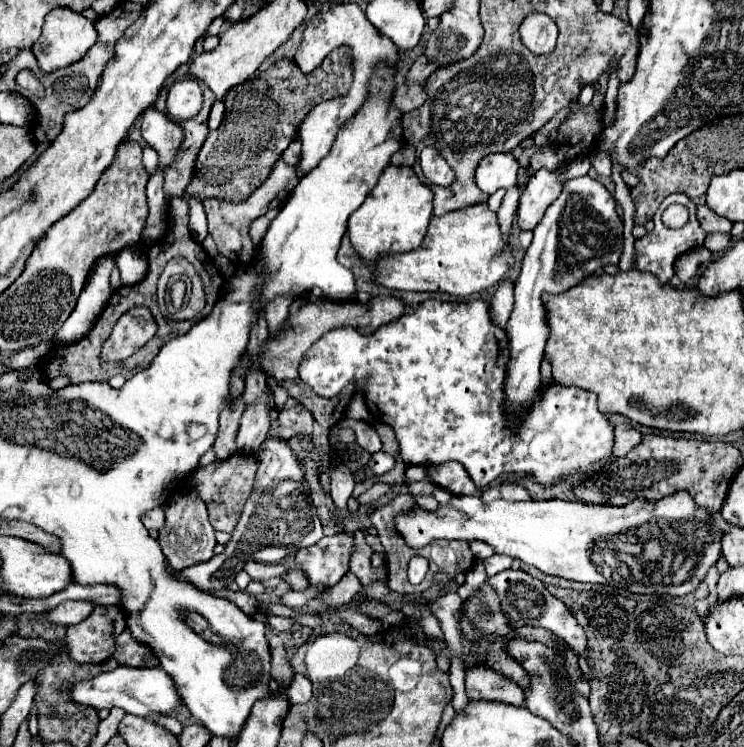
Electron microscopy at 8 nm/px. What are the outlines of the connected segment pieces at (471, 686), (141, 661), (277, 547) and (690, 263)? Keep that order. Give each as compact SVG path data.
M466 656L466 692L470 700L504 702L512 706L524 706L524 690L488 668L474 666L472 658Z
M124 630L118 638L116 638L116 652L114 652L114 660L120 664L128 664L134 668L156 668L160 666L156 654L152 652L150 646L144 646L140 642L136 642L130 636L130 630Z
M266 440L256 456L260 458L260 468L256 472L254 490L244 504L244 510L238 518L230 542L224 546L224 552L212 556L208 562L190 566L188 570L172 572L176 578L186 580L200 590L214 592L228 588L236 580L236 574L242 572L246 562L254 560L278 564L282 558L298 552L300 548L316 544L324 536L322 522L310 498L308 482L292 448L280 440Z
M698 248L698 250L692 250L688 254L682 254L676 264L674 264L674 270L676 270L676 276L680 278L682 284L690 284L698 270L710 262L710 250L706 248Z

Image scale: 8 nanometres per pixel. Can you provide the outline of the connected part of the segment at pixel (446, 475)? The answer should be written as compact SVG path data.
M444 462L440 466L430 466L428 474L434 484L442 486L452 494L480 494L482 490L468 478L460 462Z

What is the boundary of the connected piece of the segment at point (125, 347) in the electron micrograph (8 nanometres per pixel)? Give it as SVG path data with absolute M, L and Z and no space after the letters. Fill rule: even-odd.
M132 308L116 322L110 338L104 342L100 358L106 362L120 362L140 350L156 336L156 322L148 308Z

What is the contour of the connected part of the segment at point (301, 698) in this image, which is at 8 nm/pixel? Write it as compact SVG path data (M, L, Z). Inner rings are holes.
M296 674L292 686L290 686L288 692L286 692L288 702L290 702L290 704L304 704L304 702L310 700L310 694L312 694L312 684L310 684L310 680L308 680L306 676L302 676L302 674Z

